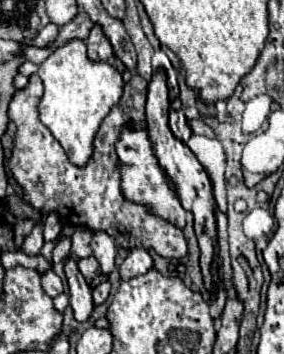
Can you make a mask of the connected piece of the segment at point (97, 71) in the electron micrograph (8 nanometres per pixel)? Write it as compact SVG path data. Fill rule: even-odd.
M72 40L40 64L38 76L44 84L44 94L38 104L42 124L46 124L54 138L62 144L70 162L74 166L84 166L92 156L94 136L102 120L122 96L124 82L120 72L106 62L88 60L86 44L82 40Z

